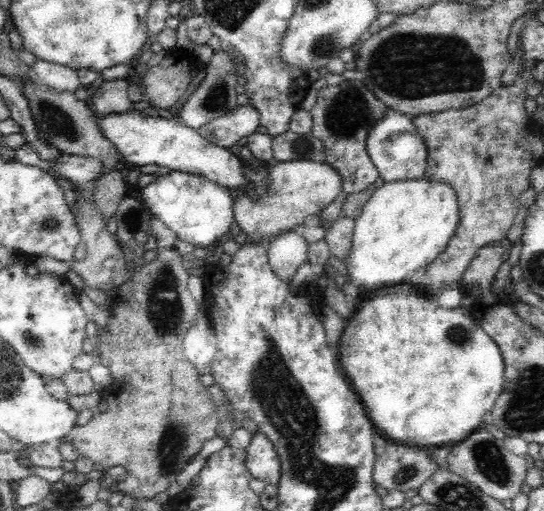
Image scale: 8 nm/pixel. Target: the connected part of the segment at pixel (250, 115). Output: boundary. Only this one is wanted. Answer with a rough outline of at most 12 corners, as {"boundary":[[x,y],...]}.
{"boundary":[[237,104],[198,129],[210,142],[236,149],[255,132],[260,110]]}

